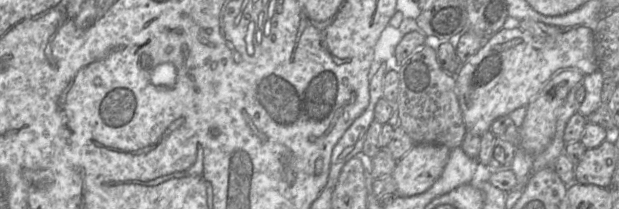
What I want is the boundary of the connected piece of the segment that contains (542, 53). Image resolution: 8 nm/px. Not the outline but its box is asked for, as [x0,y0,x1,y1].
[455,26,598,136]

